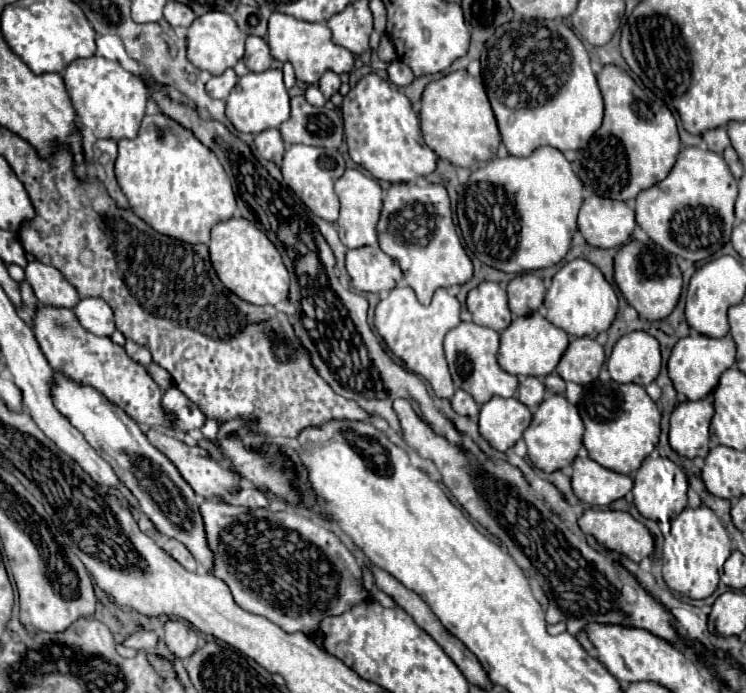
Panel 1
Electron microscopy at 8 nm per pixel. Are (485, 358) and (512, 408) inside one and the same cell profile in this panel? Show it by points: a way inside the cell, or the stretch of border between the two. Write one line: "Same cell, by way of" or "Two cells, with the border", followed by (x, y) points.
Two cells, with the border (480, 406), (483, 406), (485, 403), (487, 403), (487, 401), (490, 401), (495, 397), (511, 398), (517, 396)

